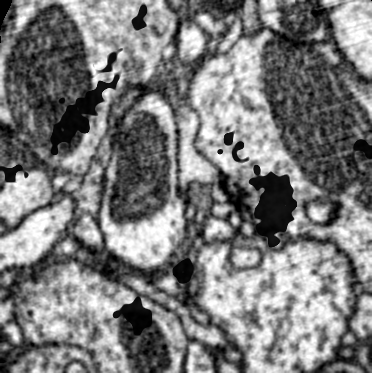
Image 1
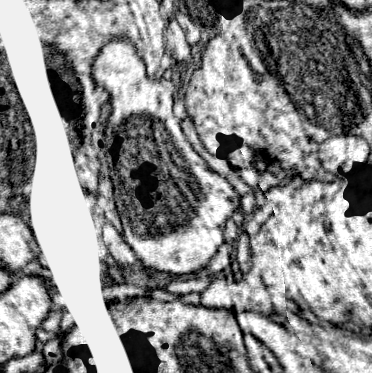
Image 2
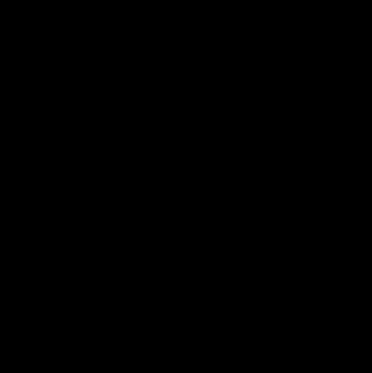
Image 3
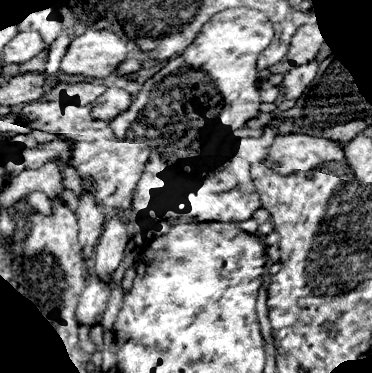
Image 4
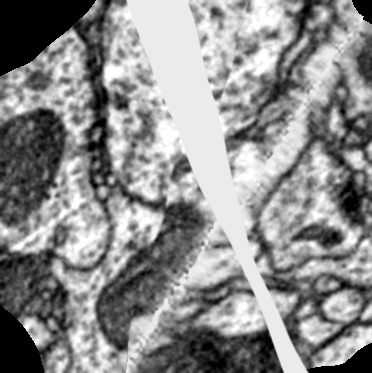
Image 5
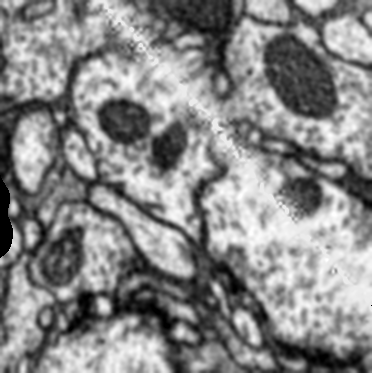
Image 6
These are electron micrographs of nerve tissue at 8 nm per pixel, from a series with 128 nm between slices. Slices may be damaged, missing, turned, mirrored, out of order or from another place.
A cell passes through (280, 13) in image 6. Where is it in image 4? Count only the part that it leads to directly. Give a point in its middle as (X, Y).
(364, 159)

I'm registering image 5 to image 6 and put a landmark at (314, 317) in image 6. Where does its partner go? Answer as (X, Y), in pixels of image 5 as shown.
(266, 3)

